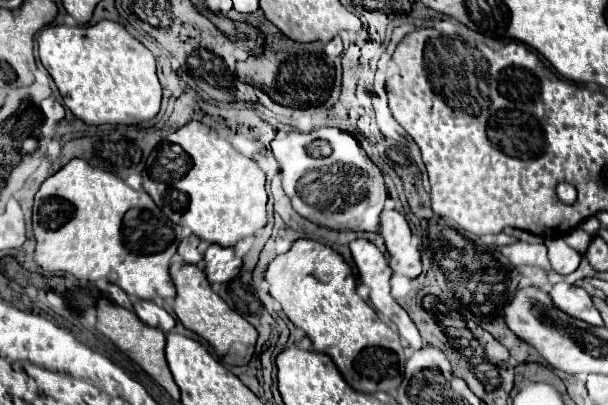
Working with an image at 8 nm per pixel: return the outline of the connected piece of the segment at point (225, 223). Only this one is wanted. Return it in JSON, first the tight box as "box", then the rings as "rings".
{"box":[143,121,267,247],"rings":[[[189,121],[185,127],[165,137],[153,149],[143,171],[143,187],[165,217],[169,217],[175,225],[189,227],[199,239],[205,239],[209,243],[233,247],[237,241],[255,235],[255,231],[267,223],[265,173],[253,159],[243,157],[231,147],[229,141],[219,137],[215,129],[199,121]]]}

